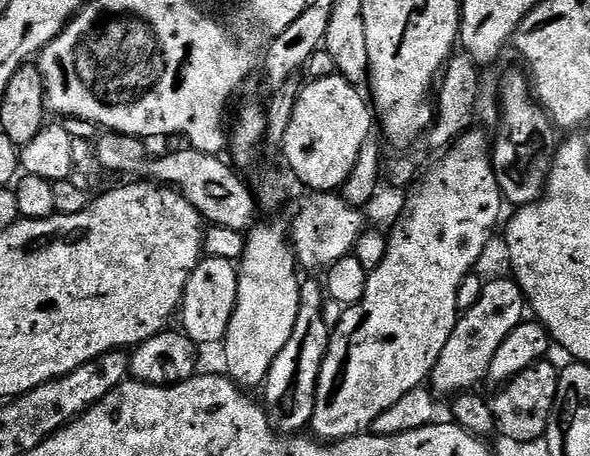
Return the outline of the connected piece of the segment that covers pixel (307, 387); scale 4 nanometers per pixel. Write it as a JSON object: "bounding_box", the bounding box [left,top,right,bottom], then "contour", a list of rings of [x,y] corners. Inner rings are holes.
{"bounding_box":[263,279,332,436],"contour":[[[304,279],[300,288],[299,315],[295,329],[263,385],[265,406],[274,428],[285,436],[302,433],[314,416],[314,403],[317,400],[318,376],[321,373],[323,358],[329,349],[332,329],[323,319],[323,304],[326,301],[325,288],[315,280]]]}

